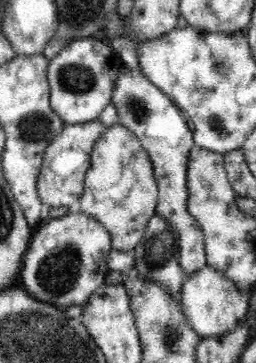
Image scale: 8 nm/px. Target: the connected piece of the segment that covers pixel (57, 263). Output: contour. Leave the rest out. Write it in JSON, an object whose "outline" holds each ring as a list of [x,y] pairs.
{"outline":[[[84,212],[49,218],[39,224],[32,233],[19,280],[24,289],[41,302],[63,309],[84,306],[88,298],[101,285],[106,284],[105,278],[109,273],[108,259],[112,250],[109,232],[100,222]]]}

